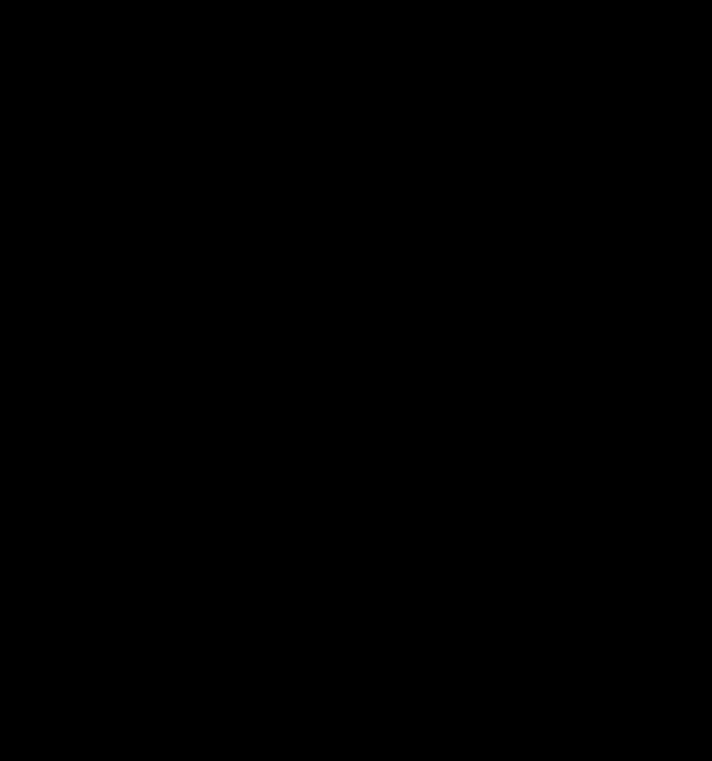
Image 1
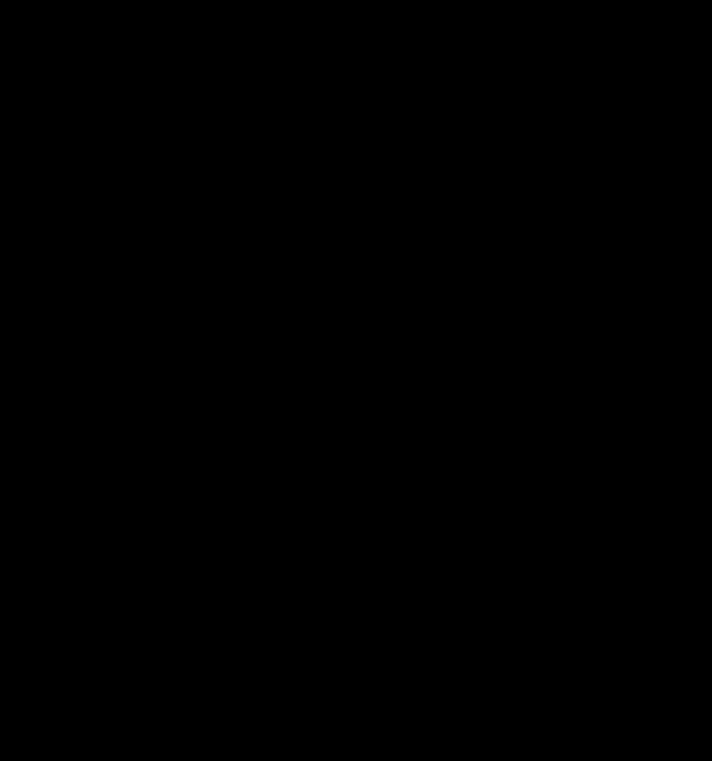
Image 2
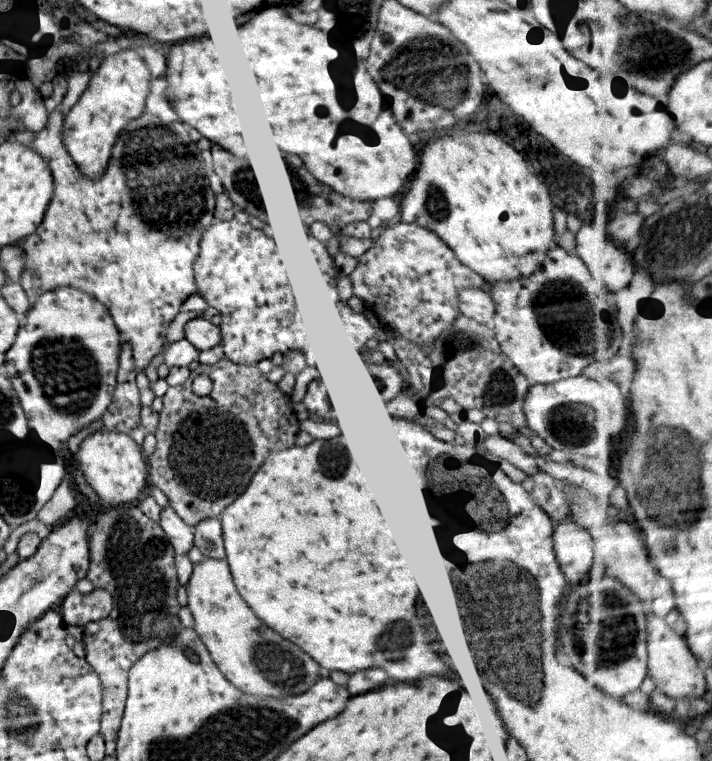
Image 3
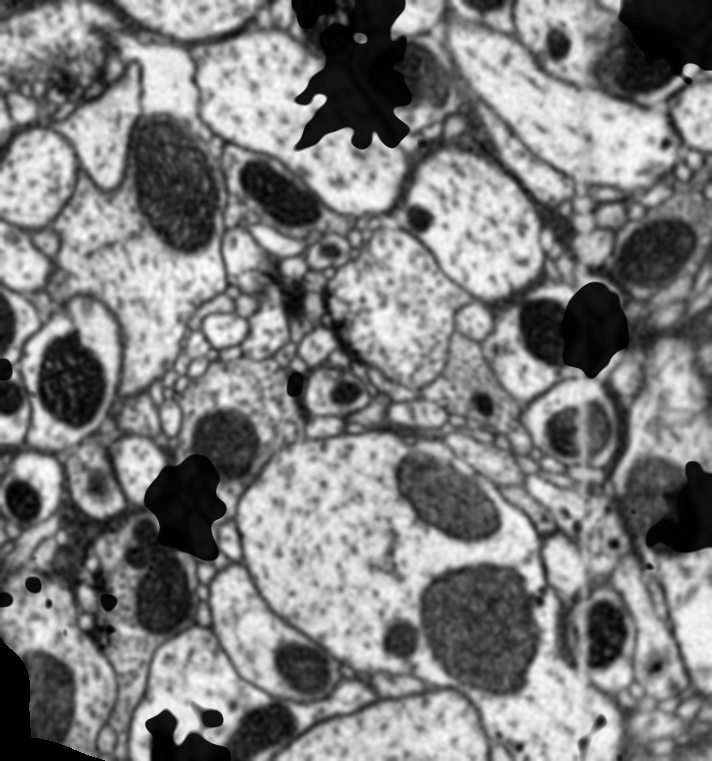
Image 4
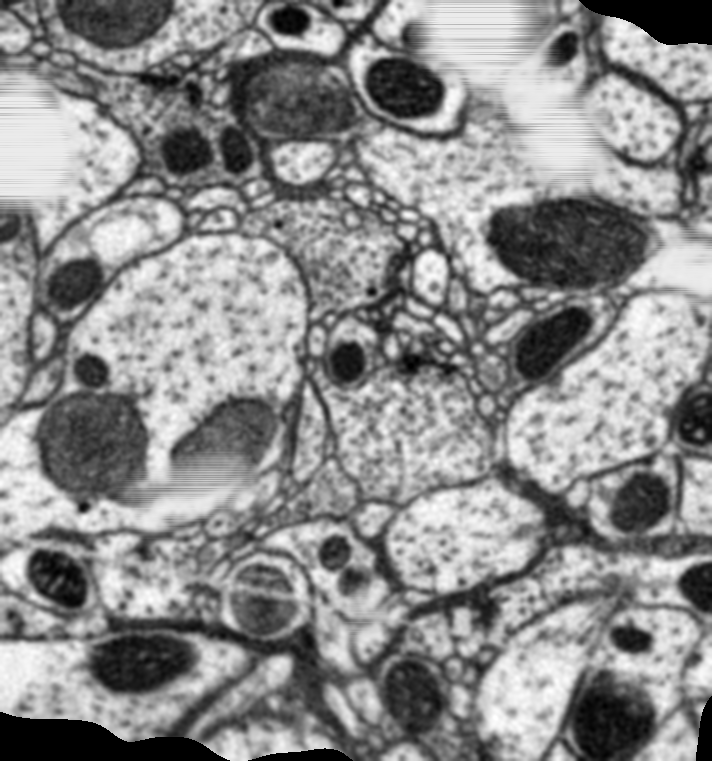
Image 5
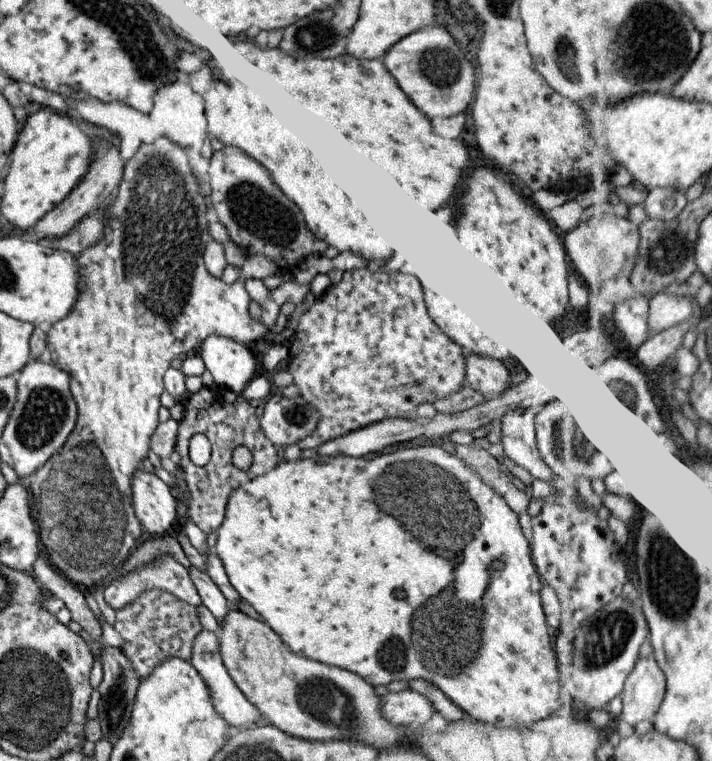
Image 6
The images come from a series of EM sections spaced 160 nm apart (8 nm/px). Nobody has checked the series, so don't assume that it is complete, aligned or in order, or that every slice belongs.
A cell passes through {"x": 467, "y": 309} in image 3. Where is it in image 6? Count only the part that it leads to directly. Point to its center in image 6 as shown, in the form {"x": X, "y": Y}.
{"x": 485, "y": 375}

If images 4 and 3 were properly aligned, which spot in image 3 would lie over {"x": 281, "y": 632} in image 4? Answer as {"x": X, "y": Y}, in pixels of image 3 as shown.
{"x": 265, "y": 638}

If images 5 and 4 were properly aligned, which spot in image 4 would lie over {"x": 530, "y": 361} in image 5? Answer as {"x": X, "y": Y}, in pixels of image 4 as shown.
{"x": 300, "y": 215}

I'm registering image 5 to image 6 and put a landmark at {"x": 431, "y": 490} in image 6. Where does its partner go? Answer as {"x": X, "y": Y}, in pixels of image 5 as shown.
{"x": 242, "y": 445}

